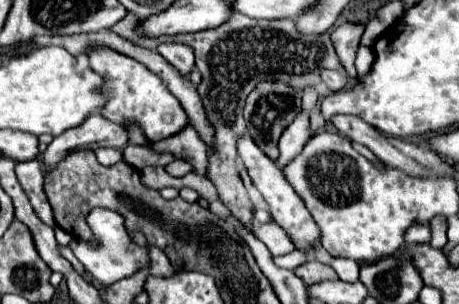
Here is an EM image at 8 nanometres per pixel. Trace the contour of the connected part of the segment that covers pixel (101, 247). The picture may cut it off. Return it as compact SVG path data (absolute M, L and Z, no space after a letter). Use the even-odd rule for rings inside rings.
M93 208L93 212L89 212L89 216L87 216L87 224L91 230L97 230L97 244L91 244L87 240L71 240L69 248L73 250L77 260L85 266L85 270L93 274L95 280L109 286L117 280L133 276L141 268L149 268L147 246L137 246L129 238L125 224L123 224L123 216L119 212L113 212L109 208L107 210L105 208Z

